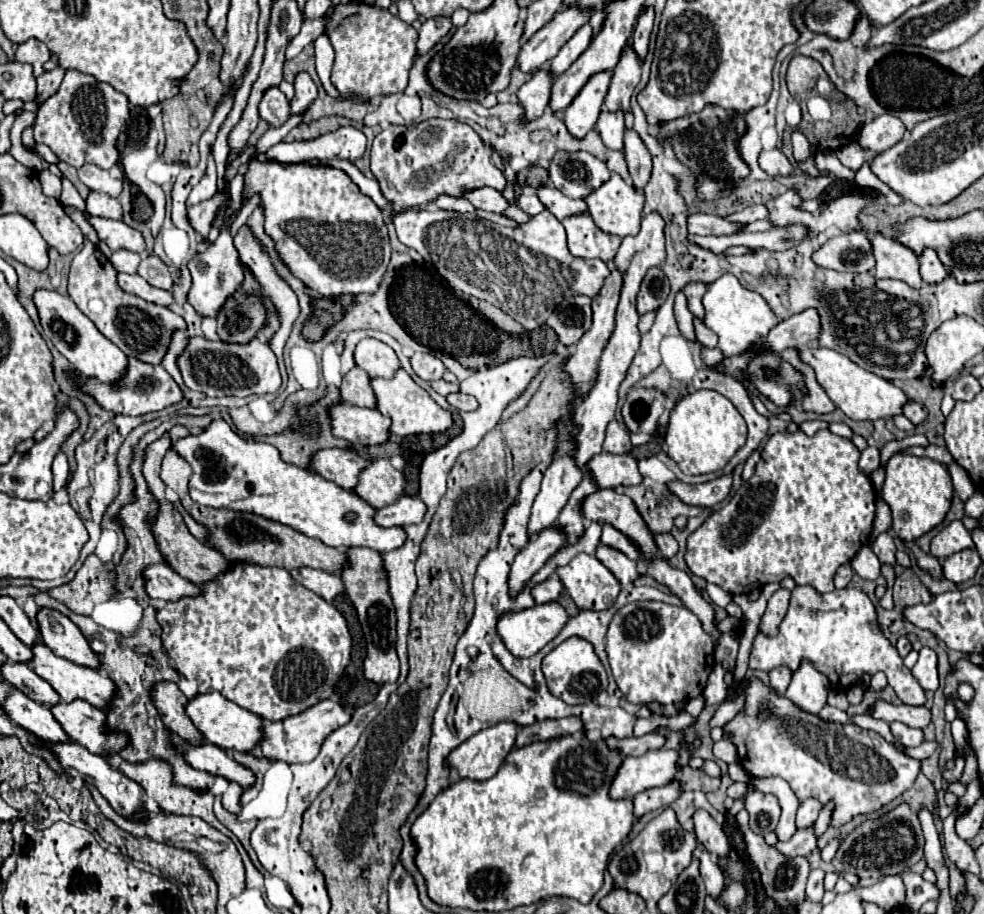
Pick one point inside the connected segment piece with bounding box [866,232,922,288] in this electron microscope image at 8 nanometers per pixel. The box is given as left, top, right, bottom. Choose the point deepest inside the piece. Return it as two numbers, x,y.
894,260

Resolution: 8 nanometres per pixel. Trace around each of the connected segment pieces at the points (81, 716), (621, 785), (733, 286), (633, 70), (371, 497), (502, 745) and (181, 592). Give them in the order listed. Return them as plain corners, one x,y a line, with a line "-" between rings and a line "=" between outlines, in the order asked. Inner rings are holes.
78,698
74,702
58,702
50,708
50,712
74,742
82,744
94,754
108,756
126,746
126,734
108,732
104,726
104,714
86,700
=
650,750
638,758
624,758
608,794
612,800
632,798
642,790
672,782
676,770
678,754
674,750
=
724,274
716,282
712,282
704,294
704,324
718,334
718,348
724,356
734,356
746,352
754,342
764,338
776,324
778,318
774,316
772,308
766,300
748,288
744,288
734,274
=
624,46
620,60
614,68
614,76
610,82
610,90
606,94
604,106
614,112
614,110
630,110
630,98
640,82
640,72
642,72
642,60
634,52
632,46
=
370,460
368,466
360,472
358,484
352,492
370,506
382,508
402,496
404,476
390,464
390,460
=
498,722
496,726
480,730
448,754
446,766
454,772
454,776
488,780
514,748
516,732
518,724
512,722
=
164,562
150,564
142,572
144,578
144,590
150,598
160,600
178,600
182,596
196,596
198,586
192,584
186,578
180,578
172,568
168,568

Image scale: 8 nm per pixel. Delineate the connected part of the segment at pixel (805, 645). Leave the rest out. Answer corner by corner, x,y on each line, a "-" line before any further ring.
796,586
792,590
790,608
778,630
778,636
774,637
758,632
750,652
750,668
770,672
776,666
788,666
790,670
796,670
800,660
808,658
822,674
828,676
832,688
842,692
858,684
864,672
876,674
882,670
888,676
888,684
896,690
896,696
904,704
924,706
924,688
902,664
898,650
882,636
876,620
876,608
864,592
856,588
842,588
820,596
810,586

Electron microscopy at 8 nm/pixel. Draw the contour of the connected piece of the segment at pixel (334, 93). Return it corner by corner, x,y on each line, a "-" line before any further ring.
322,34
320,38
316,38
314,46
316,46
316,72
320,76
320,82
322,82
324,90
326,90
326,94
330,98
344,100
344,96
336,90
336,86
330,80
330,70
332,70
332,62
334,62
334,48
332,48
328,36

